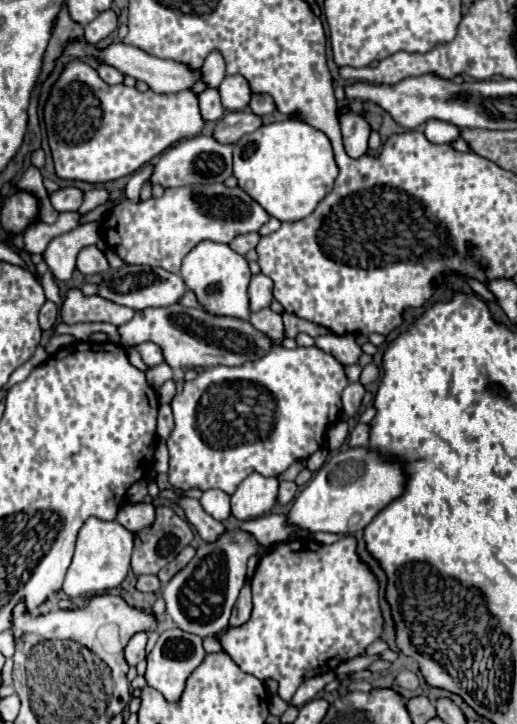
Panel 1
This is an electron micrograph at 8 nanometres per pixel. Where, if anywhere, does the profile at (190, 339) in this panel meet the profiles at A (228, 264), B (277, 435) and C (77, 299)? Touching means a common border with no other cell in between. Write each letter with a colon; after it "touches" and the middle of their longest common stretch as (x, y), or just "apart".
A: touches (223, 315)
B: touches (238, 364)
C: touches (128, 320)

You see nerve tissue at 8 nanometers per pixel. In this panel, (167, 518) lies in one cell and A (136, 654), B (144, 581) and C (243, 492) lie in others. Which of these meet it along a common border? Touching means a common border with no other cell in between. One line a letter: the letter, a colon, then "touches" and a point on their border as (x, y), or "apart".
A: apart
B: touches (147, 573)
C: apart

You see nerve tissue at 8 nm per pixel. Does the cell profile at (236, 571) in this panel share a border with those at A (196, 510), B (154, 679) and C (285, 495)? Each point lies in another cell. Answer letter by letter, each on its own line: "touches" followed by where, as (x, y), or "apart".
A: touches (216, 538)
B: touches (187, 632)
C: apart

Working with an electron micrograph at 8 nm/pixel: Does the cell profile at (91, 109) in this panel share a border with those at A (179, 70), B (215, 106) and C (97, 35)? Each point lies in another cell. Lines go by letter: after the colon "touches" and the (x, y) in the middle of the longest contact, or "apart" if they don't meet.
A: touches (167, 93)
B: touches (199, 111)
C: apart

